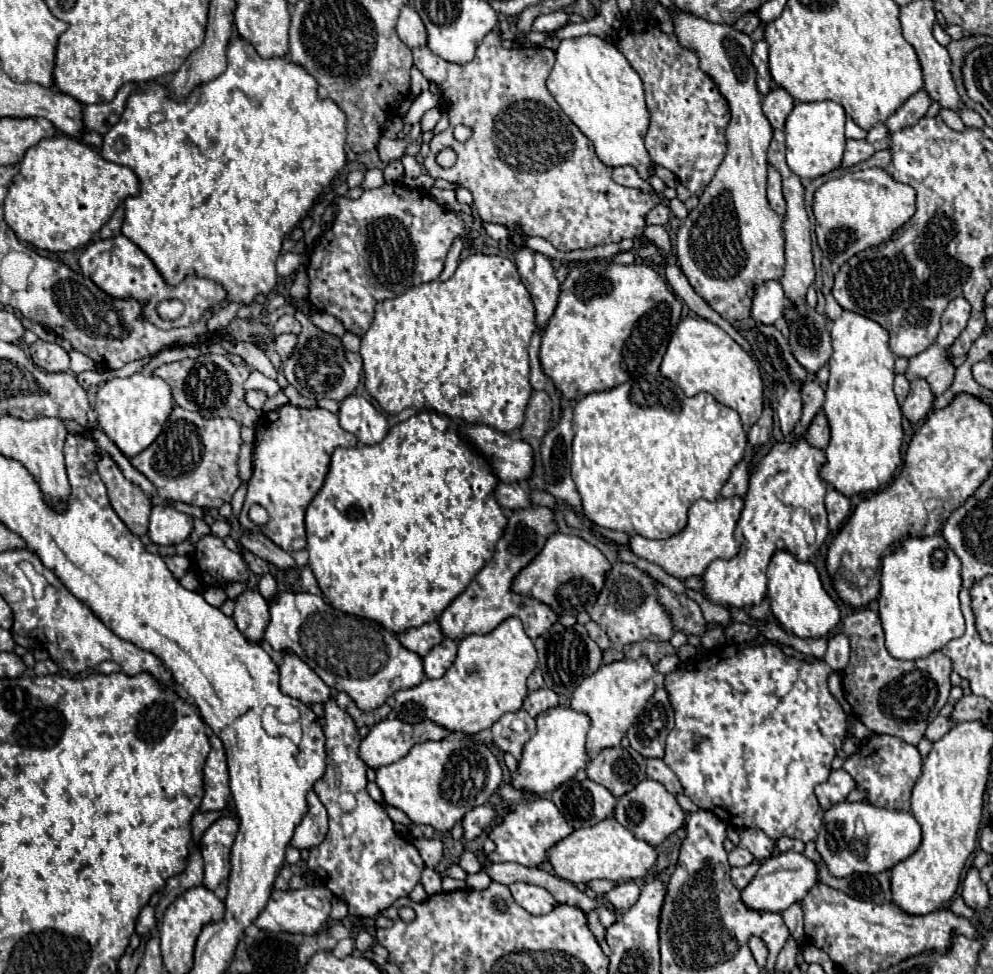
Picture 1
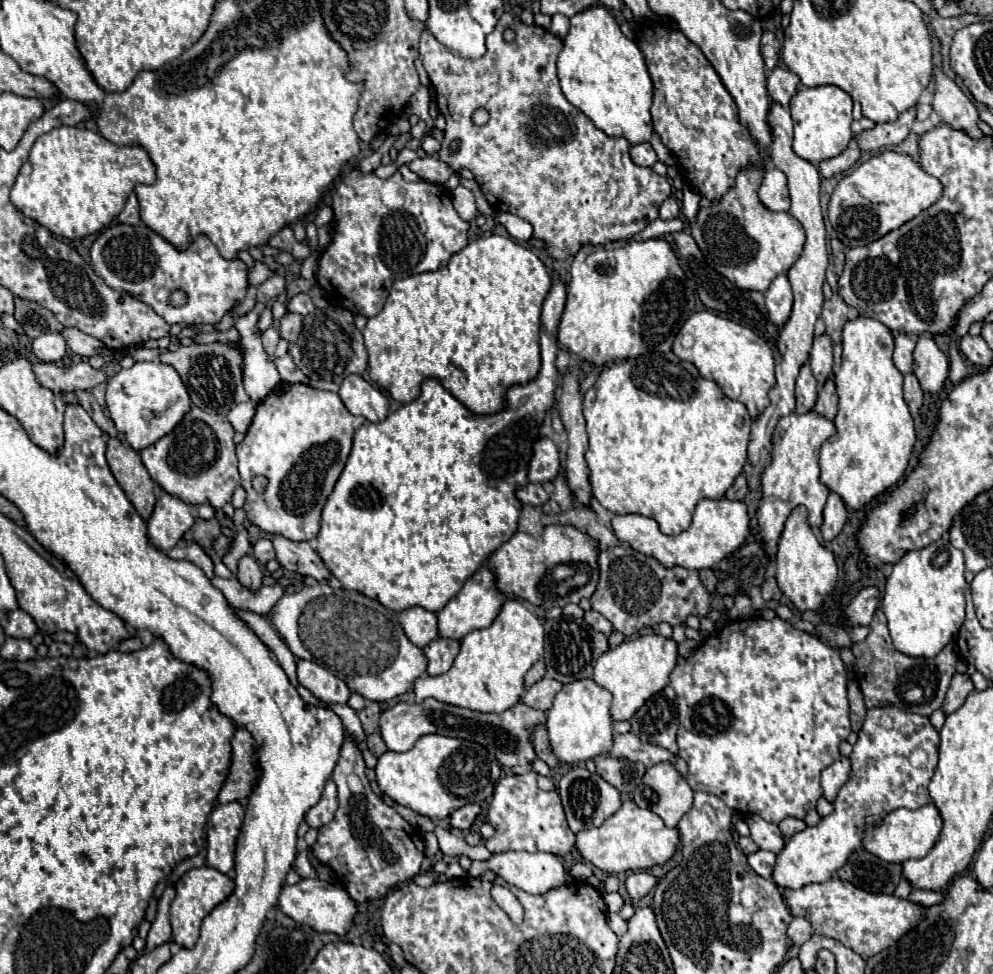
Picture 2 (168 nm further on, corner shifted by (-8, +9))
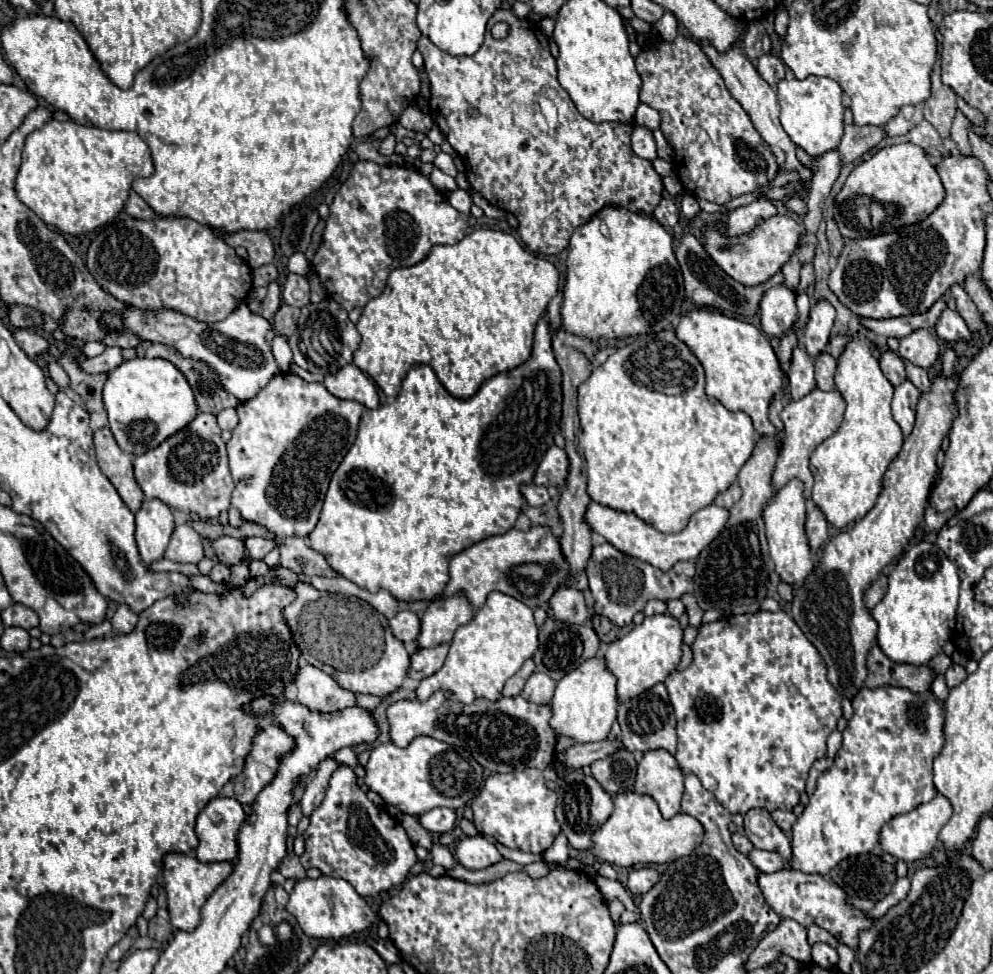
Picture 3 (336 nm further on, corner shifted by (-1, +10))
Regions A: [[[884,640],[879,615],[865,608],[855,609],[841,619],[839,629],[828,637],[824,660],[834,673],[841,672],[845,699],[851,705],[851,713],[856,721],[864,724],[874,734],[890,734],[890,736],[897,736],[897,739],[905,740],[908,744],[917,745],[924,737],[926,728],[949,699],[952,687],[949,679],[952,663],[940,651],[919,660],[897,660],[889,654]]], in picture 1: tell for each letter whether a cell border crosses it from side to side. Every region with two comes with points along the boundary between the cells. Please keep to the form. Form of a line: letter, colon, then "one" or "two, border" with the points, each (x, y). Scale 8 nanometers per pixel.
A: two, border (838, 629), (848, 637), (849, 641), (849, 658), (842, 672)

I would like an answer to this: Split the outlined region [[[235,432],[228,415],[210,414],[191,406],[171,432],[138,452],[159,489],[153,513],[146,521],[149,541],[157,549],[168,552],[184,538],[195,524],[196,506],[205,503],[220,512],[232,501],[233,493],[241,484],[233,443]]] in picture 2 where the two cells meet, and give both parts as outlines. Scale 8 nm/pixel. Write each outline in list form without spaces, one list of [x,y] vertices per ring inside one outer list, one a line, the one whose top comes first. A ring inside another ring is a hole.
[[[191,406],[190,411],[171,432],[138,453],[159,491],[175,495],[193,508],[205,503],[220,512],[226,503],[232,501],[233,493],[241,484],[236,445],[233,443],[235,432],[236,429],[229,422],[228,415],[210,414],[197,406]]]
[[[159,491],[153,513],[146,521],[149,541],[161,551],[170,551],[195,524],[195,513],[192,505],[179,497]]]

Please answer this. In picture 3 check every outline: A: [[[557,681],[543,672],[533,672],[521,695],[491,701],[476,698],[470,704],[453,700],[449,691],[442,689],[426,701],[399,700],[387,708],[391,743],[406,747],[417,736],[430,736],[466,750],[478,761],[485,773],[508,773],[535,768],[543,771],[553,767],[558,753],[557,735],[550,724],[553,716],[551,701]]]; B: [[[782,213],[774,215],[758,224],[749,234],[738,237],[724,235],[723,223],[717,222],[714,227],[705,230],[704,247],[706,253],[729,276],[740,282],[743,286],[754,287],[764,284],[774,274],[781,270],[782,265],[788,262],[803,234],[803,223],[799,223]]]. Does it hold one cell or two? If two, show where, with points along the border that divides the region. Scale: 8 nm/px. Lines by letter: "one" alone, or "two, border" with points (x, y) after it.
A: two, border (521, 694), (534, 703), (550, 703)
B: one

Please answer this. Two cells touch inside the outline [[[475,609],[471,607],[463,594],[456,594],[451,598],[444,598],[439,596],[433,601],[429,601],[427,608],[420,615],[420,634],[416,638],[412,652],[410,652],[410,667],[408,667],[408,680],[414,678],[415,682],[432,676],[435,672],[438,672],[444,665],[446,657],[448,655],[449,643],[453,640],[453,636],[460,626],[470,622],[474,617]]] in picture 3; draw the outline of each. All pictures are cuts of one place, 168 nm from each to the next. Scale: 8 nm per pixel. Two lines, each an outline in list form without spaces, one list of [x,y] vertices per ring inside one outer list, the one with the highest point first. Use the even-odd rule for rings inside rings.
[[[456,594],[451,598],[439,596],[429,601],[420,615],[420,634],[416,638],[414,650],[449,644],[457,628],[470,622],[474,614],[475,609],[463,594]]]
[[[439,644],[435,648],[421,648],[410,652],[410,667],[408,667],[408,680],[414,678],[415,682],[432,676],[444,665],[448,655],[449,644]]]

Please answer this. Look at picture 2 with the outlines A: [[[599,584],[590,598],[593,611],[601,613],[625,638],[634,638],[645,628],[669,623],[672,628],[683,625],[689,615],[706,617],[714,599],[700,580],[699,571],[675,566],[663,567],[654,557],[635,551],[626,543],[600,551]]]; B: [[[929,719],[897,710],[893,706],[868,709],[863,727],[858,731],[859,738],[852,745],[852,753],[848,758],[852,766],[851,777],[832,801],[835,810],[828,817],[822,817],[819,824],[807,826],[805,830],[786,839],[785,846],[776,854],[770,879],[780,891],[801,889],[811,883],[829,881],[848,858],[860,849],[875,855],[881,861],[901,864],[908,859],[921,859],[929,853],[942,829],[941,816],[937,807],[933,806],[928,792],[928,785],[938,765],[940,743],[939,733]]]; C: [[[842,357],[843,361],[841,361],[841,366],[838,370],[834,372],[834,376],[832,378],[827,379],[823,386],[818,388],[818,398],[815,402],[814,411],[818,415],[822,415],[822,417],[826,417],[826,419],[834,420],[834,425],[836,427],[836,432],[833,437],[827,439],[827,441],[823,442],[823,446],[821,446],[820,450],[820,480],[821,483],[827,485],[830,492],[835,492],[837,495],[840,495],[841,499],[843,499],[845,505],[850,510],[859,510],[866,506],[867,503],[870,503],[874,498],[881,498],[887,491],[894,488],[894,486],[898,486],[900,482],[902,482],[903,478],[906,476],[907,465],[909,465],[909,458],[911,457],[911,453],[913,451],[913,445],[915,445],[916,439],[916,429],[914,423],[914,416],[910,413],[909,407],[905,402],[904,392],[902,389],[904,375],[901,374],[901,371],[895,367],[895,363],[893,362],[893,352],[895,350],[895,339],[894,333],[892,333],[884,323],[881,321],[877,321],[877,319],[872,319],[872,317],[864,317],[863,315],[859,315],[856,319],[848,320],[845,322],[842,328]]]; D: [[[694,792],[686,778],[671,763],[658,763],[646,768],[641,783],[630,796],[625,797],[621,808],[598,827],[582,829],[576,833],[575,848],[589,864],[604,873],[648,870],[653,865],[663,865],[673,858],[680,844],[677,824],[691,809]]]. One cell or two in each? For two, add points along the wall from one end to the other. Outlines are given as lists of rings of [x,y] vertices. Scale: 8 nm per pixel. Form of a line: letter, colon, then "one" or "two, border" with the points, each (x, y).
A: one
B: two, border (931, 802), (914, 809), (895, 808), (879, 820), (868, 823), (862, 829), (861, 848)
C: two, border (833, 377), (837, 395), (837, 412), (834, 419)
D: two, border (630, 795), (631, 799), (638, 806), (651, 810), (668, 827), (675, 828)

